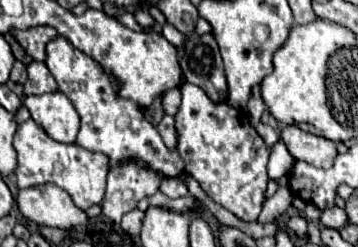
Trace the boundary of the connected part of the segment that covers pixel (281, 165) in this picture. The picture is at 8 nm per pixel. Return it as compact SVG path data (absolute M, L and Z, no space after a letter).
M281 138L277 140L277 144L271 150L271 158L269 158L269 180L279 182L283 176L289 174L291 166L293 166L293 156L289 154L289 150L285 148L285 144L281 142Z

